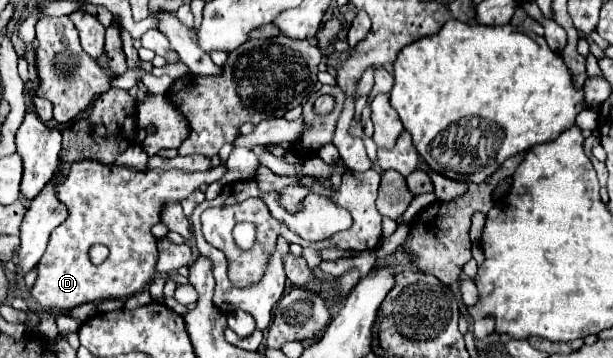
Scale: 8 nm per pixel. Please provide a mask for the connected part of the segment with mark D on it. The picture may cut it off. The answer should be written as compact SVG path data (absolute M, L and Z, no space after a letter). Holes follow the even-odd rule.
M78 161L70 167L68 177L58 183L58 199L68 207L70 215L68 219L56 227L50 235L48 249L44 257L38 263L38 279L32 287L32 297L42 309L52 311L68 311L72 307L78 307L82 303L94 303L104 299L126 299L138 291L142 291L154 277L154 259L156 259L156 237L150 233L152 225L160 221L162 205L166 203L180 203L186 199L194 189L198 189L202 183L214 183L222 179L226 173L226 167L214 167L210 171L134 171L126 167L116 165L102 165L98 161ZM94 243L102 243L110 249L110 255L104 263L94 265L90 261L88 249Z

